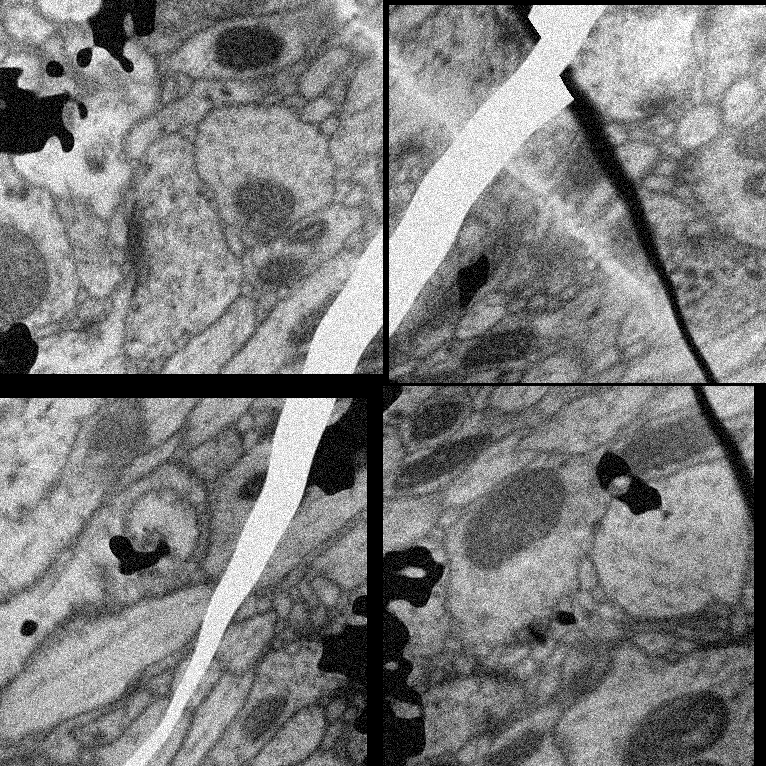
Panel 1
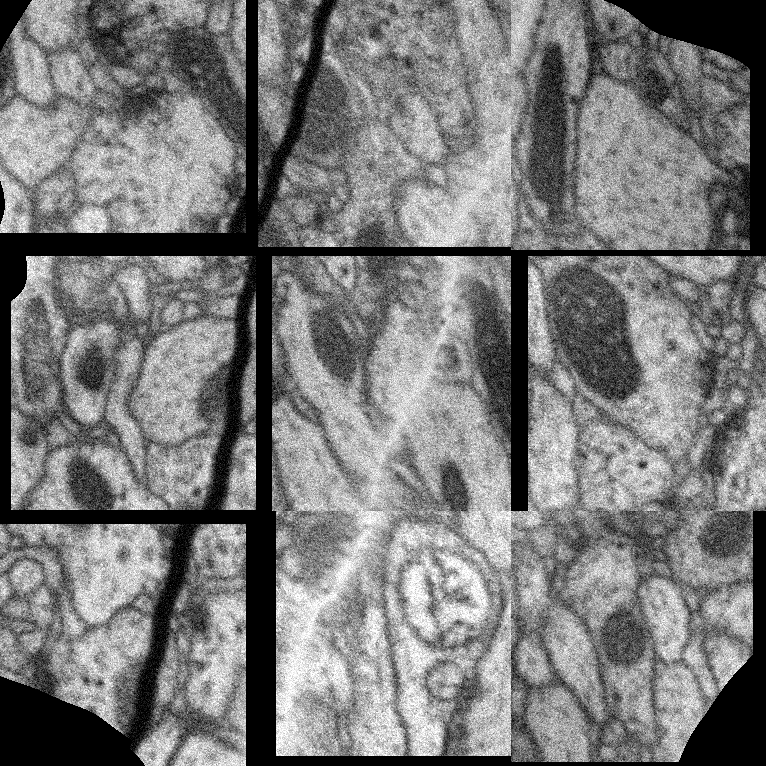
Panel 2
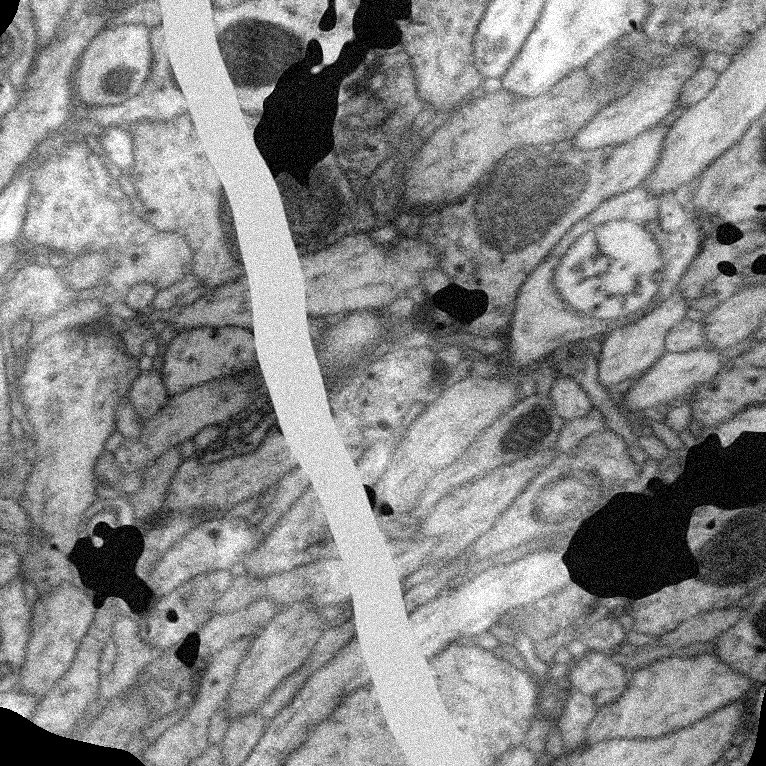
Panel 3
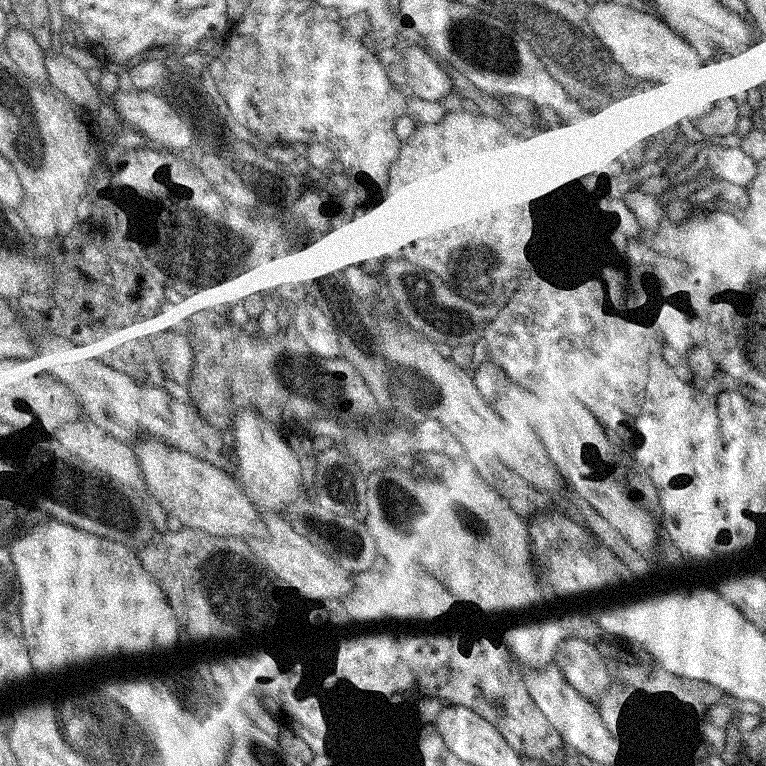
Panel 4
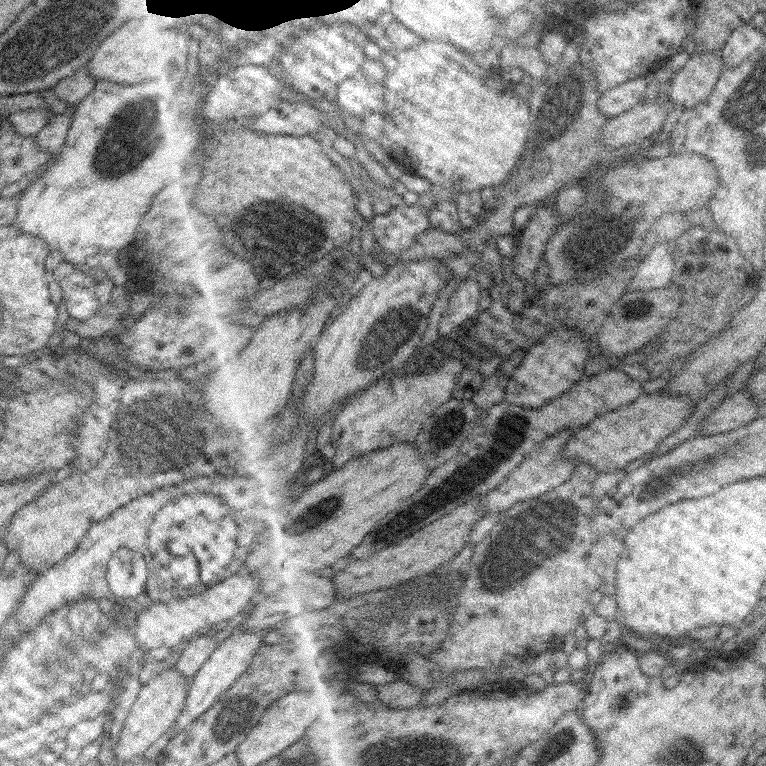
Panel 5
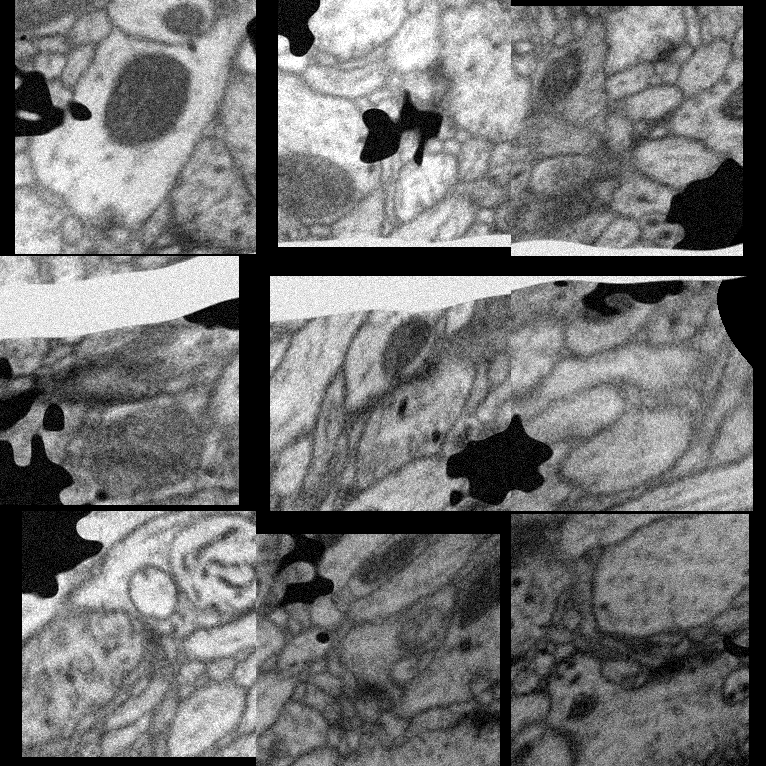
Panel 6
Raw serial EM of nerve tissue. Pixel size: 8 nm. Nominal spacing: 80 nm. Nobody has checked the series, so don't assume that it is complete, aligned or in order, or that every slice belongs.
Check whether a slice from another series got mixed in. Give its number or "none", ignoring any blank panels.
none

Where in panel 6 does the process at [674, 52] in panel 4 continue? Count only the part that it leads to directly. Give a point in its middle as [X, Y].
[165, 11]

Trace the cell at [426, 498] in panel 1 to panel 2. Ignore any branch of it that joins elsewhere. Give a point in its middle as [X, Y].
[548, 454]

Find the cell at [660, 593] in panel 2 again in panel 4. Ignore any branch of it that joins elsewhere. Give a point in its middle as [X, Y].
[469, 736]

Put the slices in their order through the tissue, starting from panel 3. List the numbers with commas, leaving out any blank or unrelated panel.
3, 6, 5, 2, 1, 4

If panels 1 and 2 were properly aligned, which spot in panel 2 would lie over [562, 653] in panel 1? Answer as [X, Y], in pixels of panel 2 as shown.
[740, 360]

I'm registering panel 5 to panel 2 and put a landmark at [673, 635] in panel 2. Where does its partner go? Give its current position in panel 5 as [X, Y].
[258, 751]

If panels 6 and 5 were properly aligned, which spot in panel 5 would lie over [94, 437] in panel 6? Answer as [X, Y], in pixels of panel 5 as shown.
[116, 418]

